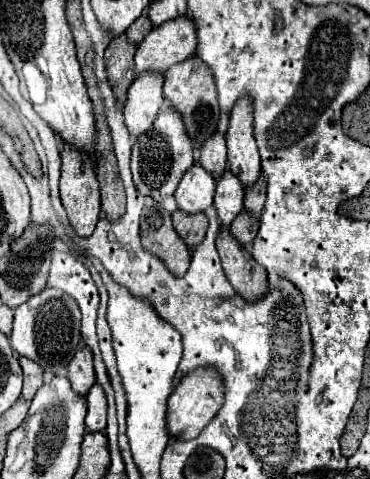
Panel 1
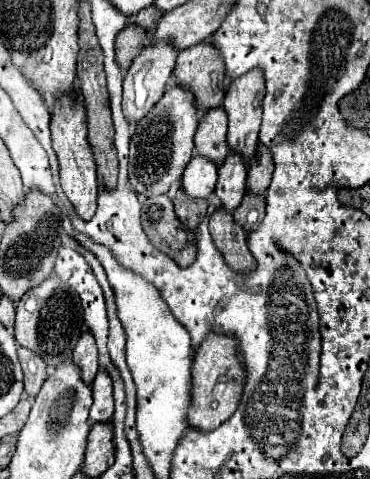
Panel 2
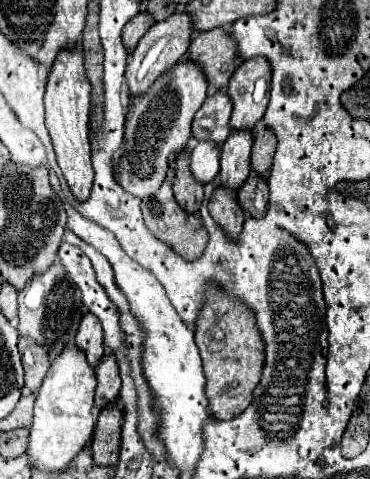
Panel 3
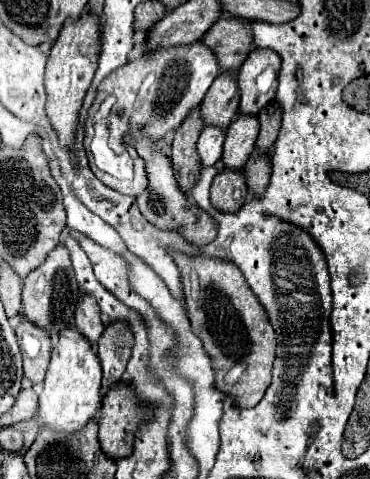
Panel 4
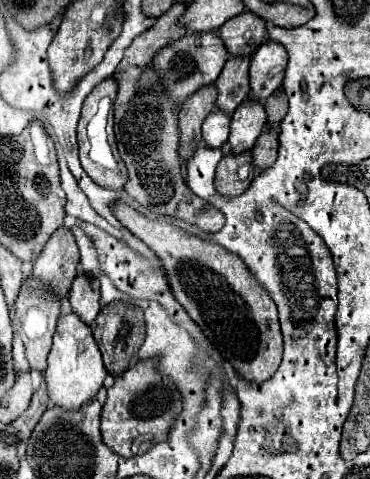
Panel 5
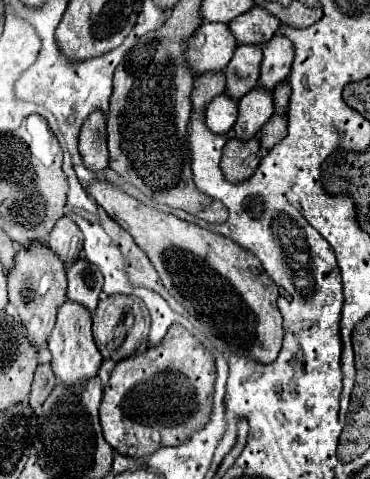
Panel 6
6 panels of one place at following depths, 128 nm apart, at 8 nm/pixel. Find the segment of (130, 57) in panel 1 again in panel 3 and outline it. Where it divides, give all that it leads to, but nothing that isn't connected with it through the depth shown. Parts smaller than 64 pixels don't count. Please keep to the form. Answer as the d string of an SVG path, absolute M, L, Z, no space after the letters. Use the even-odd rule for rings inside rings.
M140 12L136 14L126 26L124 26L124 32L122 32L122 42L124 42L124 48L128 54L134 52L138 40L148 32L148 28L152 26L152 18L146 14L146 12Z

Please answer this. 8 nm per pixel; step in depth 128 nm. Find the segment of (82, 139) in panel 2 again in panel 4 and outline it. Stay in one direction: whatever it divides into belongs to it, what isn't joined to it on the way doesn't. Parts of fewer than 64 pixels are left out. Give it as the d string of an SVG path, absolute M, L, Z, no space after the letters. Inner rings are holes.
M90 14L78 18L78 20L66 20L62 26L62 32L58 40L52 46L48 64L46 64L46 114L50 118L52 128L58 134L60 148L74 152L74 140L76 140L76 126L78 126L78 116L80 108L86 96L86 90L94 78L96 66L98 66L98 56L100 56L100 28L98 20L92 18Z

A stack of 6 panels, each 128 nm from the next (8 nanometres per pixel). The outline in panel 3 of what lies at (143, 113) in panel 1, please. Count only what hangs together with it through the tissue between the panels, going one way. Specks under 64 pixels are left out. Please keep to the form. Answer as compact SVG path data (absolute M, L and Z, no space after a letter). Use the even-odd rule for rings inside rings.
M172 14L170 18L156 22L138 42L136 50L132 56L128 56L128 64L126 64L126 86L130 92L130 100L134 100L136 96L142 96L142 92L148 92L148 88L152 88L152 84L164 74L168 72L168 68L176 66L190 44L192 38L192 20L184 14Z

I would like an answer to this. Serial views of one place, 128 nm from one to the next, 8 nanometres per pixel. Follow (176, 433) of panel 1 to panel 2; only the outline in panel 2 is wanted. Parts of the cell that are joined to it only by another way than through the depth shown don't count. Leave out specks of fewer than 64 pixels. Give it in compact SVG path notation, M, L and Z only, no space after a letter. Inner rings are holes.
M208 336L204 344L196 350L192 364L190 408L186 414L188 426L202 432L218 428L236 410L242 388L244 388L244 368L236 358L236 342L232 342L226 336Z

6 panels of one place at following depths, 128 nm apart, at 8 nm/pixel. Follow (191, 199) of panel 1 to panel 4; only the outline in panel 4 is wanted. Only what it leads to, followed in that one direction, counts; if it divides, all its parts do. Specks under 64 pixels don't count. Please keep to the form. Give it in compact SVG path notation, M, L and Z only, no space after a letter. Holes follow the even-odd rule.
M206 126L198 138L196 150L200 156L202 166L214 166L220 156L222 156L222 142L224 142L224 132L216 126Z

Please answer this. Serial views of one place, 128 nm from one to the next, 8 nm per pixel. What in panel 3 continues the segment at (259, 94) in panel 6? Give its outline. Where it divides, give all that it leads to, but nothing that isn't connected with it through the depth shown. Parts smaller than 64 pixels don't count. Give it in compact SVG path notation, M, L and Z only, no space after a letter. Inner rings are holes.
M232 132L220 148L220 186L240 190L250 174L250 132Z

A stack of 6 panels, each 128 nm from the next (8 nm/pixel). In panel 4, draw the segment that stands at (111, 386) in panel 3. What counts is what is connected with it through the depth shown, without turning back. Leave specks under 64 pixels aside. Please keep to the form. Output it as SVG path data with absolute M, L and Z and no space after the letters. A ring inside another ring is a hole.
M124 322L106 326L98 344L98 358L102 364L102 390L108 390L112 384L118 384L122 380L130 352L132 334L128 326Z

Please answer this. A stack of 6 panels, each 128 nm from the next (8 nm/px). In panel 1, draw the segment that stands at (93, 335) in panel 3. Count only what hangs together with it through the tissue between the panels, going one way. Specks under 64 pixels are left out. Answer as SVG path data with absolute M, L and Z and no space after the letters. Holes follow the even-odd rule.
M82 348L76 352L68 366L68 380L72 390L80 396L86 396L94 384L94 366L92 366L92 352L90 348Z

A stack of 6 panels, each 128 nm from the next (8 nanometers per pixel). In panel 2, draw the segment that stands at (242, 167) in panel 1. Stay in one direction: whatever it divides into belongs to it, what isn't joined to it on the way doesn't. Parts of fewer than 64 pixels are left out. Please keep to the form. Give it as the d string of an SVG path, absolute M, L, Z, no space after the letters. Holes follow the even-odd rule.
M260 70L234 80L224 98L224 110L228 114L228 146L244 160L252 160L258 148L258 130L262 120L262 108L254 106L254 100L264 90L264 78Z

